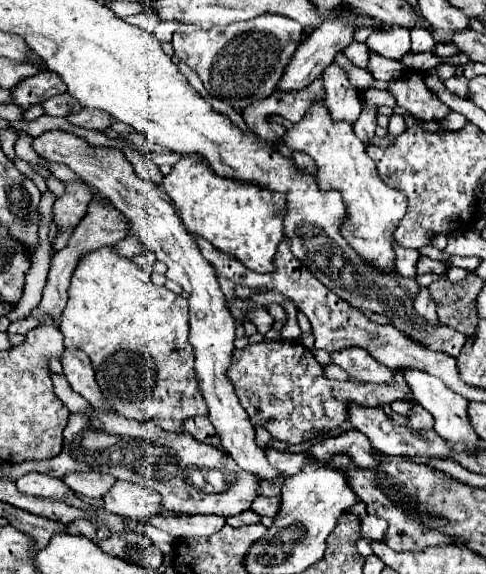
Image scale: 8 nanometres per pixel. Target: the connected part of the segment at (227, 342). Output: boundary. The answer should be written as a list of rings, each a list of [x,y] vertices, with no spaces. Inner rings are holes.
[[[45,131],[41,137],[33,139],[33,149],[39,157],[51,163],[67,165],[85,183],[99,189],[113,203],[113,207],[129,219],[131,231],[135,231],[141,241],[157,255],[157,259],[167,265],[167,279],[179,281],[183,291],[189,293],[189,343],[195,349],[195,375],[199,391],[203,393],[203,399],[209,407],[209,421],[217,429],[221,445],[241,469],[251,471],[261,479],[277,477],[279,471],[267,463],[265,453],[261,451],[261,447],[257,447],[253,439],[255,429],[249,423],[249,415],[245,413],[233,391],[231,379],[227,377],[235,349],[235,323],[233,315],[229,315],[225,295],[219,287],[219,277],[209,261],[201,255],[195,239],[185,231],[175,209],[159,197],[159,189],[153,181],[143,181],[135,175],[131,163],[119,149],[91,147],[85,139],[67,131]]]

